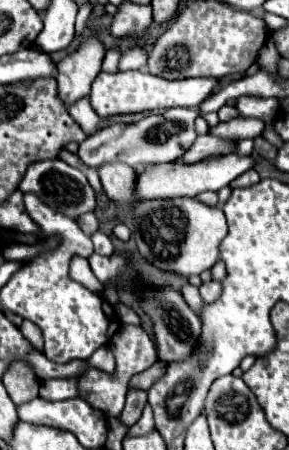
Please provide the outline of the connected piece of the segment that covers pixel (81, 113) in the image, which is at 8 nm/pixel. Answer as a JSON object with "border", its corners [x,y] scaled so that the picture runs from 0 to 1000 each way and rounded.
{"border":[[[291,216],[284,224],[263,224],[256,233],[242,233],[235,247],[298,300],[325,300],[346,287],[346,260],[325,251],[325,242],[311,242],[304,216]]]}

